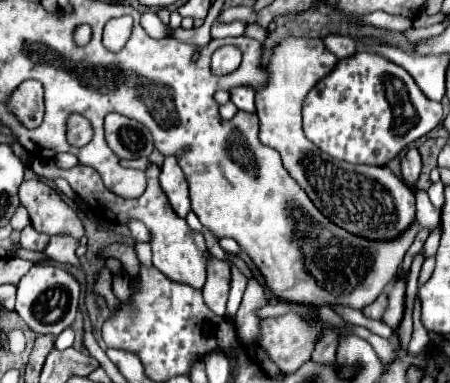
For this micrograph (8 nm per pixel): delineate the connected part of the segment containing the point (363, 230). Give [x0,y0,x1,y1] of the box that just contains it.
[256,35,414,239]

